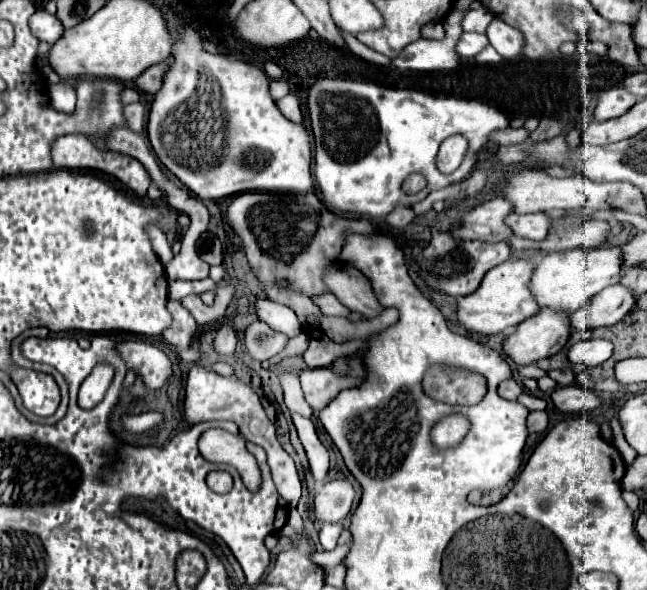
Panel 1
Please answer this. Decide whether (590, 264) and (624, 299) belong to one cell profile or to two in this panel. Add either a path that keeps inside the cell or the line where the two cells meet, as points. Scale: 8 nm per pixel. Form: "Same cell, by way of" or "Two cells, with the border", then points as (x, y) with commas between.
Two cells, with the border (570, 314), (585, 307), (595, 295), (604, 291), (607, 287), (621, 282)

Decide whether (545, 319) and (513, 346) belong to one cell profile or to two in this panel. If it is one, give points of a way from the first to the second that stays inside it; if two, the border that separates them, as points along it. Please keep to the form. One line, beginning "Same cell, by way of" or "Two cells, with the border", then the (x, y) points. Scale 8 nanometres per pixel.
Same cell, by way of (531, 333)

